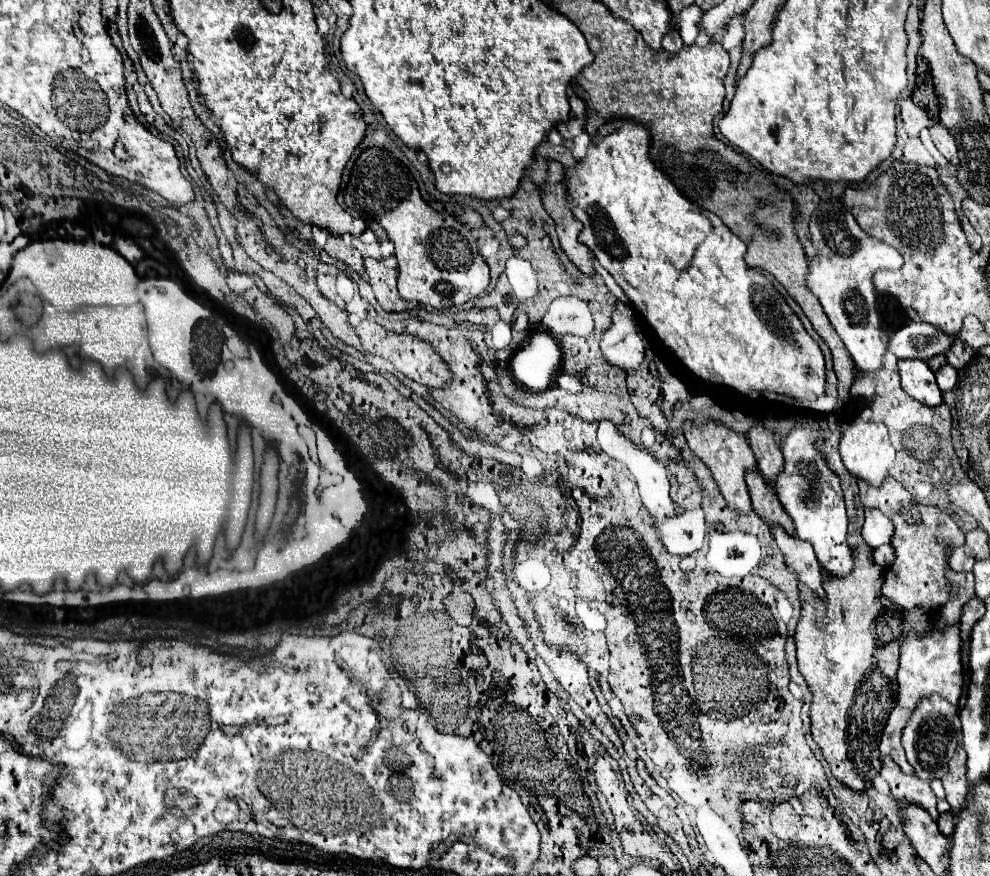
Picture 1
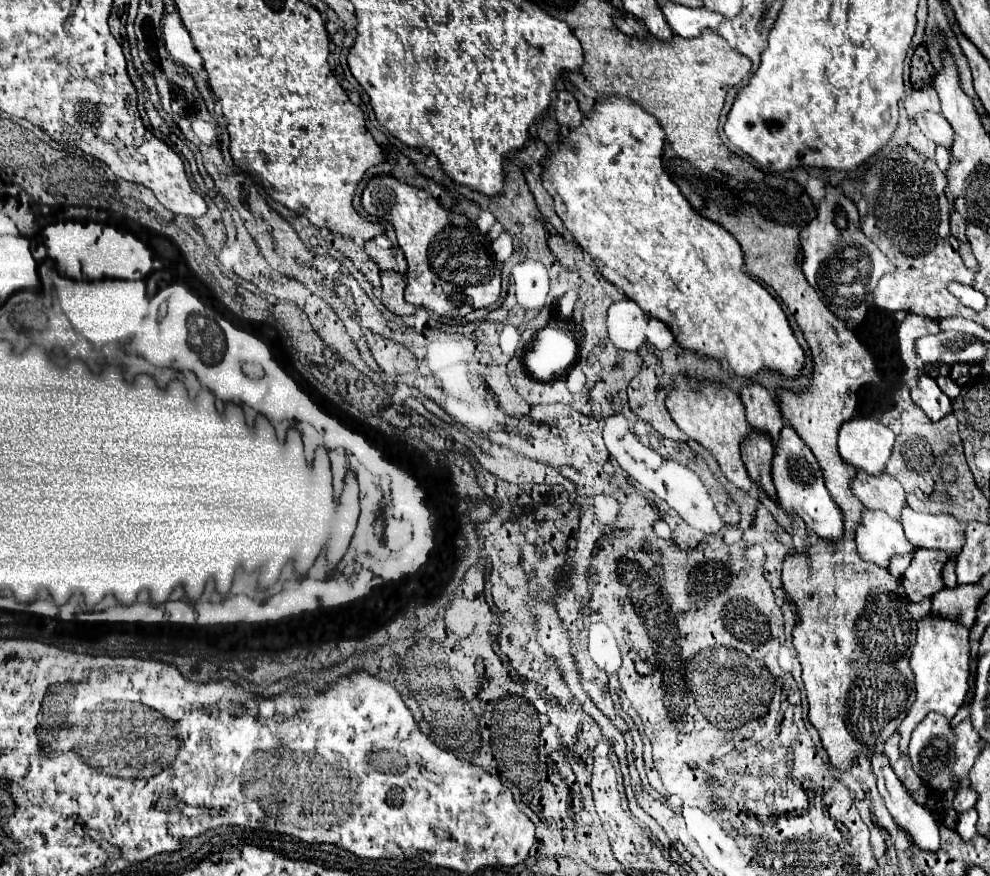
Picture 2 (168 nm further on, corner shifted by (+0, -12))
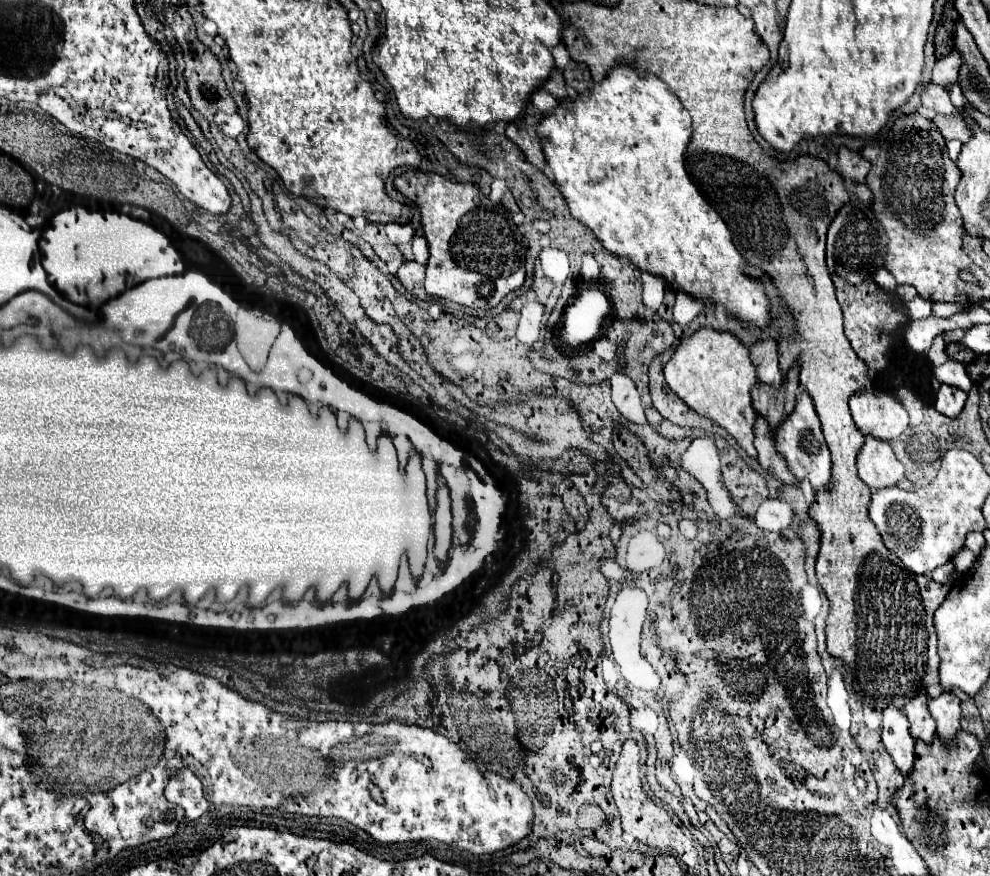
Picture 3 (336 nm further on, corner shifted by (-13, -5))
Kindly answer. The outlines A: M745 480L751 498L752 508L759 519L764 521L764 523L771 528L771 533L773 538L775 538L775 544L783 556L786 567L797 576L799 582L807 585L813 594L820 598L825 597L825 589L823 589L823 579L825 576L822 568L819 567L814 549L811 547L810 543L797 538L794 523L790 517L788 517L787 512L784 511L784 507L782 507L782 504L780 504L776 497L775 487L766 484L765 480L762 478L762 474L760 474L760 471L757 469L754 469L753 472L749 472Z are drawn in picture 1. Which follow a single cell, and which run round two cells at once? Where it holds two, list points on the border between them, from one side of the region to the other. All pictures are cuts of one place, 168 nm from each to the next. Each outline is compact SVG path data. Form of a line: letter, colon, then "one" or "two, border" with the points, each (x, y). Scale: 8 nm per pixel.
A: two, border (771, 528), (779, 526), (788, 535), (796, 537)

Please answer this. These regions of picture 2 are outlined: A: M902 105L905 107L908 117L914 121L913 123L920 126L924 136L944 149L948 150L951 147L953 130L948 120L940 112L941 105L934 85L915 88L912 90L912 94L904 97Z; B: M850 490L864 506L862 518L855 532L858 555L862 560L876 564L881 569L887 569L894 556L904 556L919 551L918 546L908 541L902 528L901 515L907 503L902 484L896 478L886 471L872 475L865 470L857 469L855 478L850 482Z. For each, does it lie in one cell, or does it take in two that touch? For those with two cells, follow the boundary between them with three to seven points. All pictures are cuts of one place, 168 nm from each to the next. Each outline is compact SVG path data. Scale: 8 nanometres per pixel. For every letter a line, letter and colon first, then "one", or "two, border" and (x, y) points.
A: two, border (939, 112), (922, 110), (913, 120)
B: two, border (864, 509), (881, 509), (900, 521)

